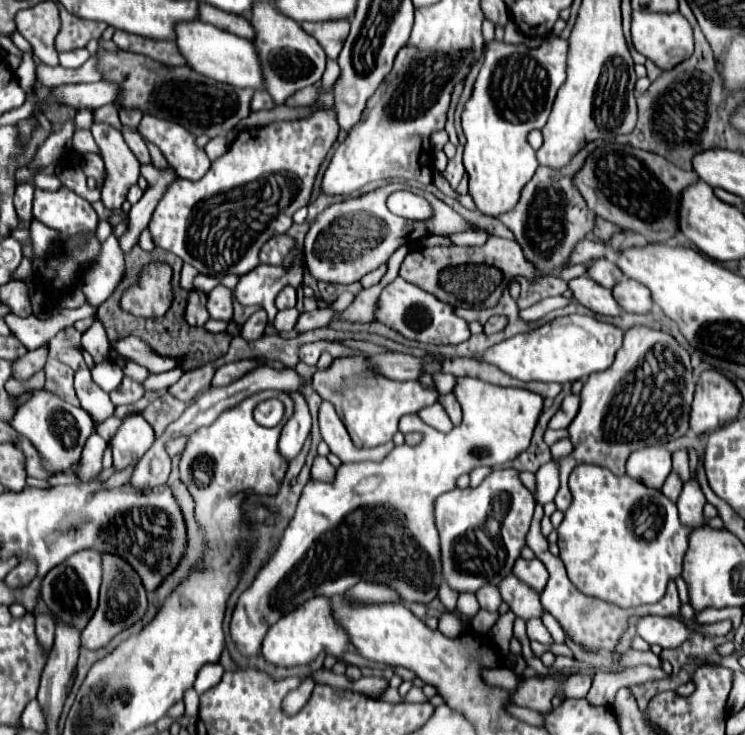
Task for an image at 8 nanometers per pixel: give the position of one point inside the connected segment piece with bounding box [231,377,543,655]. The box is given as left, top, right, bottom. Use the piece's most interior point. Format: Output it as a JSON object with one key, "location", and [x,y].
{"location":[375,522]}

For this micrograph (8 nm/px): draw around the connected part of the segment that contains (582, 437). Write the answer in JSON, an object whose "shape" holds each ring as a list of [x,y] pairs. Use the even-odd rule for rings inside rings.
{"shape":[[[635,325],[625,331],[623,345],[615,353],[611,367],[601,373],[593,373],[583,385],[581,409],[569,425],[569,435],[575,449],[569,457],[557,459],[561,471],[561,487],[555,497],[557,509],[565,511],[573,499],[567,479],[577,465],[591,463],[605,467],[615,475],[625,475],[625,461],[633,451],[663,445],[671,439],[687,435],[693,389],[695,381],[689,353],[675,341],[673,335],[647,325]]]}

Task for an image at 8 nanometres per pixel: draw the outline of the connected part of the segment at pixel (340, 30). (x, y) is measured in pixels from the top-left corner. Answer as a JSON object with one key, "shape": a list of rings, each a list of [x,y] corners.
{"shape":[[[331,19],[331,23],[301,23],[301,27],[305,33],[315,37],[317,43],[321,43],[327,57],[337,59],[349,35],[351,19]]]}

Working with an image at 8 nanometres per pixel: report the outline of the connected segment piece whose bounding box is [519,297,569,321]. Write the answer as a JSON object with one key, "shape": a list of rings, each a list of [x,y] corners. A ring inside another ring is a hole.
{"shape":[[[549,297],[549,299],[543,299],[543,301],[535,303],[535,305],[529,307],[529,309],[519,311],[519,317],[521,317],[523,321],[537,321],[537,319],[541,319],[543,315],[547,315],[547,313],[551,313],[551,311],[555,311],[555,309],[561,309],[561,307],[565,307],[565,305],[569,305],[569,299],[565,299],[565,297]]]}

